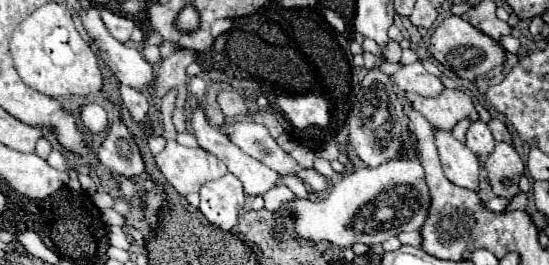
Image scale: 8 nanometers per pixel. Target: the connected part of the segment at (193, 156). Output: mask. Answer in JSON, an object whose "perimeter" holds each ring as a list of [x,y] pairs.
{"perimeter":[[[169,91],[163,99],[161,99],[161,113],[163,113],[163,139],[166,141],[166,146],[157,157],[155,157],[155,163],[157,167],[161,169],[161,173],[165,175],[165,179],[181,193],[181,195],[189,195],[189,193],[199,193],[199,189],[203,187],[203,183],[209,183],[209,181],[215,181],[215,179],[221,179],[225,173],[227,173],[227,167],[221,159],[215,159],[215,155],[203,151],[201,147],[197,149],[191,149],[191,147],[183,147],[177,143],[177,133],[175,133],[175,127],[171,123],[171,111],[175,109],[175,95],[177,91]]]}

